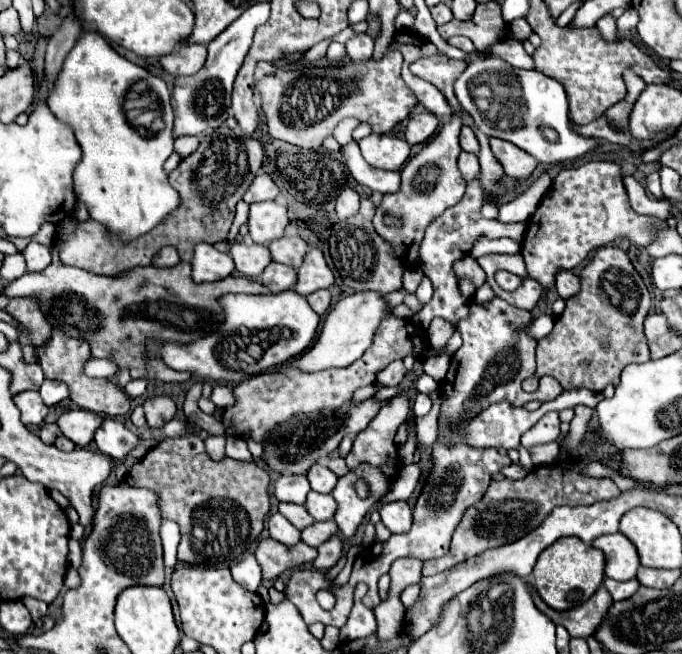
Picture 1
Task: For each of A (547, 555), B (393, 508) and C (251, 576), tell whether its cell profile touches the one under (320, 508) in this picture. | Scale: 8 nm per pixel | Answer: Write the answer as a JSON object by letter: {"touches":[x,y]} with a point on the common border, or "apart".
{"A":"apart","B":"apart","C":"apart"}

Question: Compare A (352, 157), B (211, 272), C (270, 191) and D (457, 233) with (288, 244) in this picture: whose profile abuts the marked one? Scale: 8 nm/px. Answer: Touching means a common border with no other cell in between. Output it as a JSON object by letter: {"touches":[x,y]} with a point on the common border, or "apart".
{"A":"apart","B":"apart","C":"apart","D":"apart"}

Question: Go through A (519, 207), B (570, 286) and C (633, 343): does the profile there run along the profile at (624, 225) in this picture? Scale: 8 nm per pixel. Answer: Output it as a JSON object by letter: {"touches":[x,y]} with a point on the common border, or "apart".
{"A":{"touches":[540,200]},"B":{"touches":[555,275]},"C":{"touches":[597,248]}}

